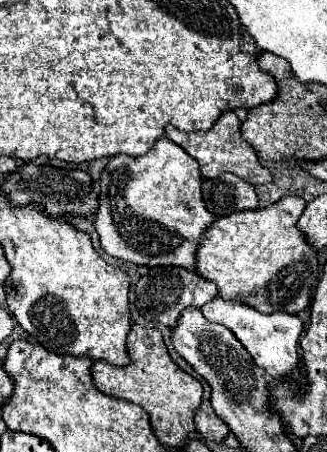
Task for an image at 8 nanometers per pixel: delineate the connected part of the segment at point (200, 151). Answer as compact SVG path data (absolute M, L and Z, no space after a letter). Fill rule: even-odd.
M225 112L213 124L213 128L207 132L181 132L173 126L167 126L165 136L171 142L175 142L177 146L181 146L189 156L193 156L199 162L203 178L217 178L223 172L231 172L231 174L237 174L239 178L243 178L245 182L249 182L253 186L265 184L271 180L271 172L259 164L259 158L257 158L253 146L241 138L239 126L241 126L241 122L235 116L235 112Z

